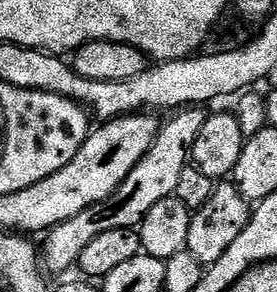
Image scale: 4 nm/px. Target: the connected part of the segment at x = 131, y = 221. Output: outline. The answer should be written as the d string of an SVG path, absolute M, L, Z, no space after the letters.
M184 108L173 113L169 122L165 121L160 127L152 147L138 160L136 167L106 196L106 200L98 200L98 204L90 204L83 212L78 212L78 216L70 216L70 220L62 220L62 224L53 226L51 230L43 235L42 242L42 266L49 275L64 274L68 269L75 267L79 263L83 249L90 240L102 232L110 232L110 228L136 228L158 204L158 200L171 198L178 188L178 180L184 169L190 165L190 155L192 146L195 144L196 134L203 128L206 119L205 112L200 108Z

